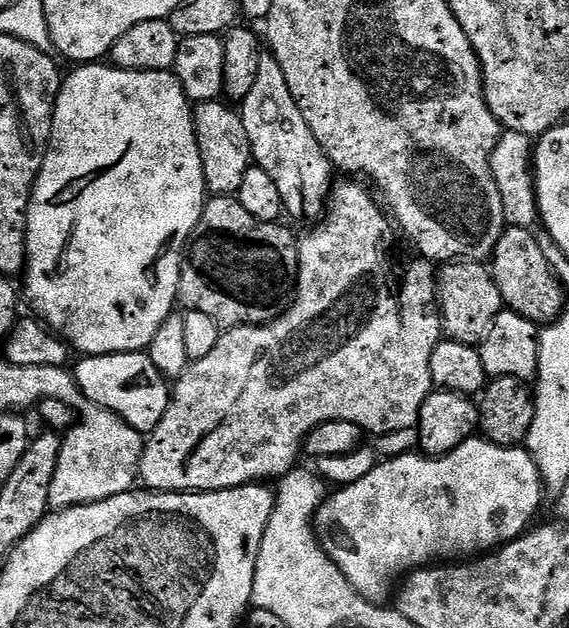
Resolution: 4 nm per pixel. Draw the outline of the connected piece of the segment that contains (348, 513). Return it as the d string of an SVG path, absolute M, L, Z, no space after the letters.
M483 438L462 442L445 456L433 458L427 454L409 454L384 458L379 463L377 468L370 469L353 484L338 489L333 496L331 493L316 511L314 521L320 547L336 563L338 570L342 570L350 586L362 598L376 605L387 605L402 578L417 568L459 557L456 556L459 552L464 558L487 554L501 541L523 536L533 523L531 520L540 508L540 499L546 493L538 466L527 447L494 444Z

